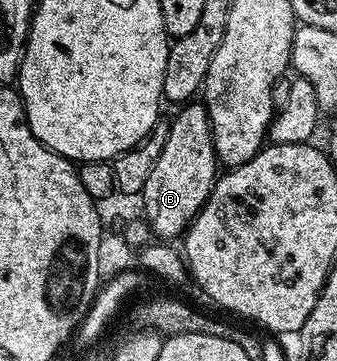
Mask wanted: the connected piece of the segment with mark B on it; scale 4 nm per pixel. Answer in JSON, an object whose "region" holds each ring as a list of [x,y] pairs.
{"region":[[[192,100],[180,110],[183,111],[175,119],[170,119],[165,148],[161,148],[161,156],[157,156],[141,195],[143,216],[152,233],[161,240],[173,240],[173,237],[179,238],[186,233],[187,227],[207,203],[219,169],[206,105]]]}

